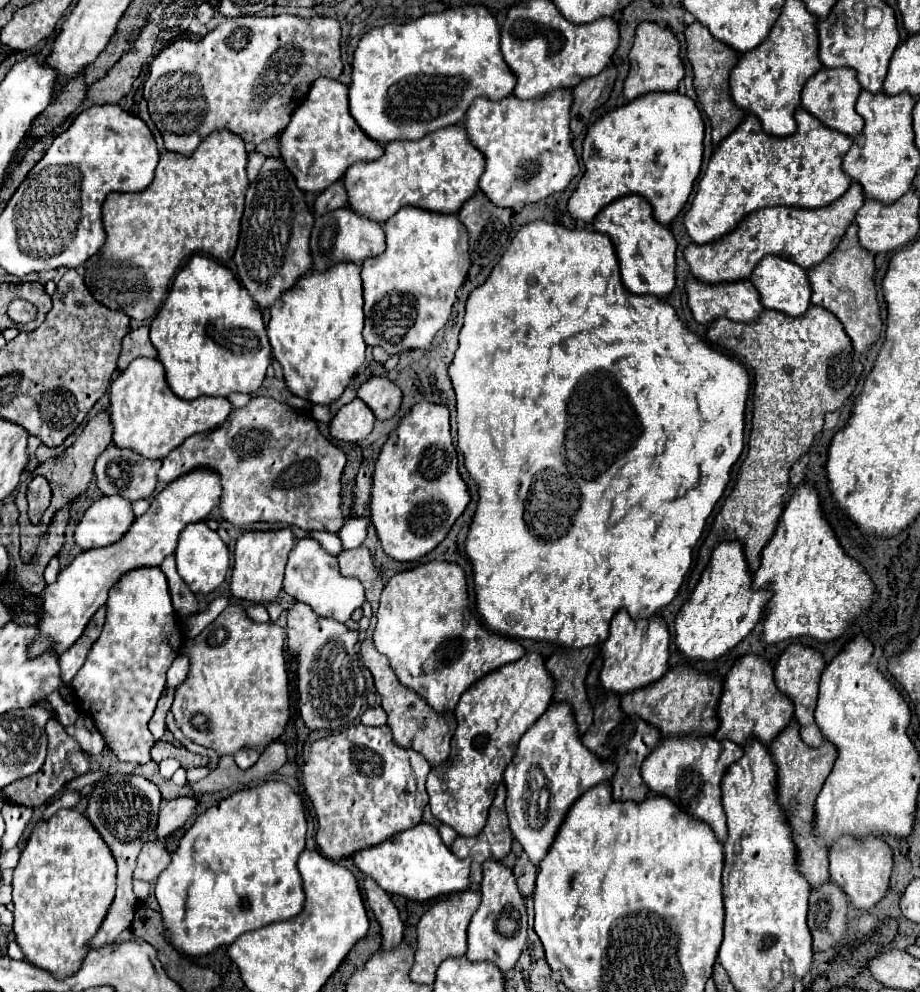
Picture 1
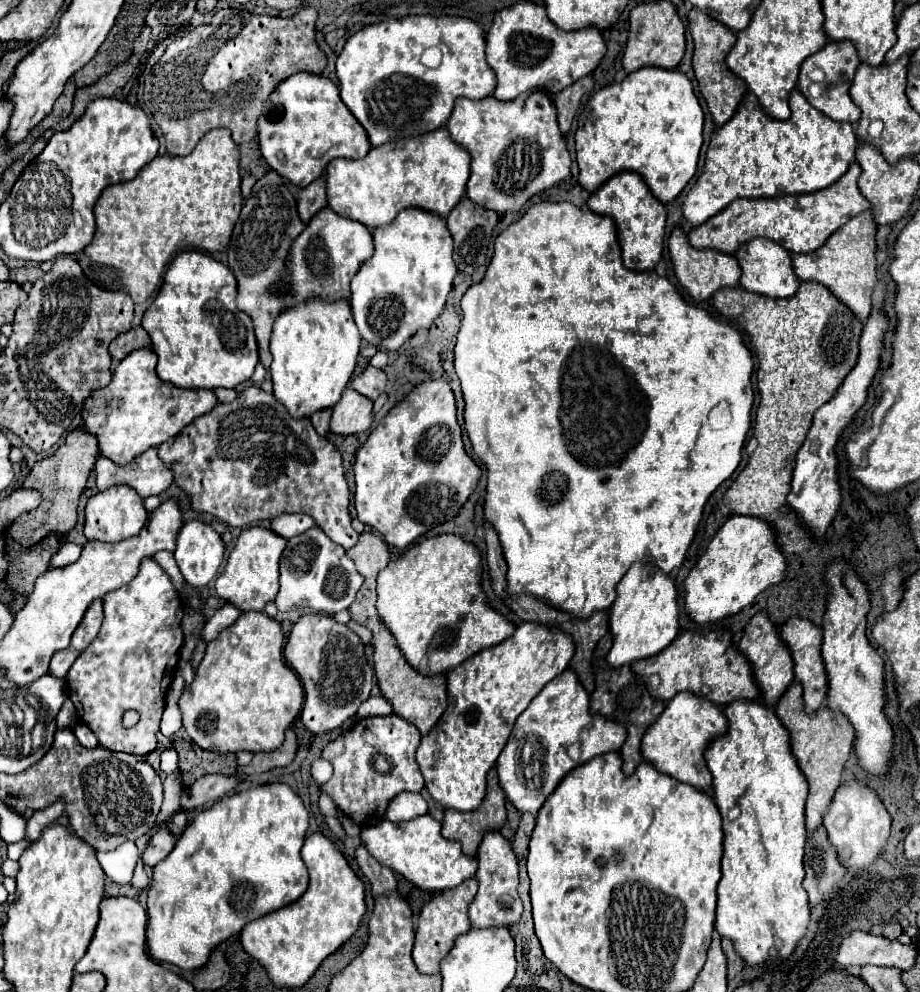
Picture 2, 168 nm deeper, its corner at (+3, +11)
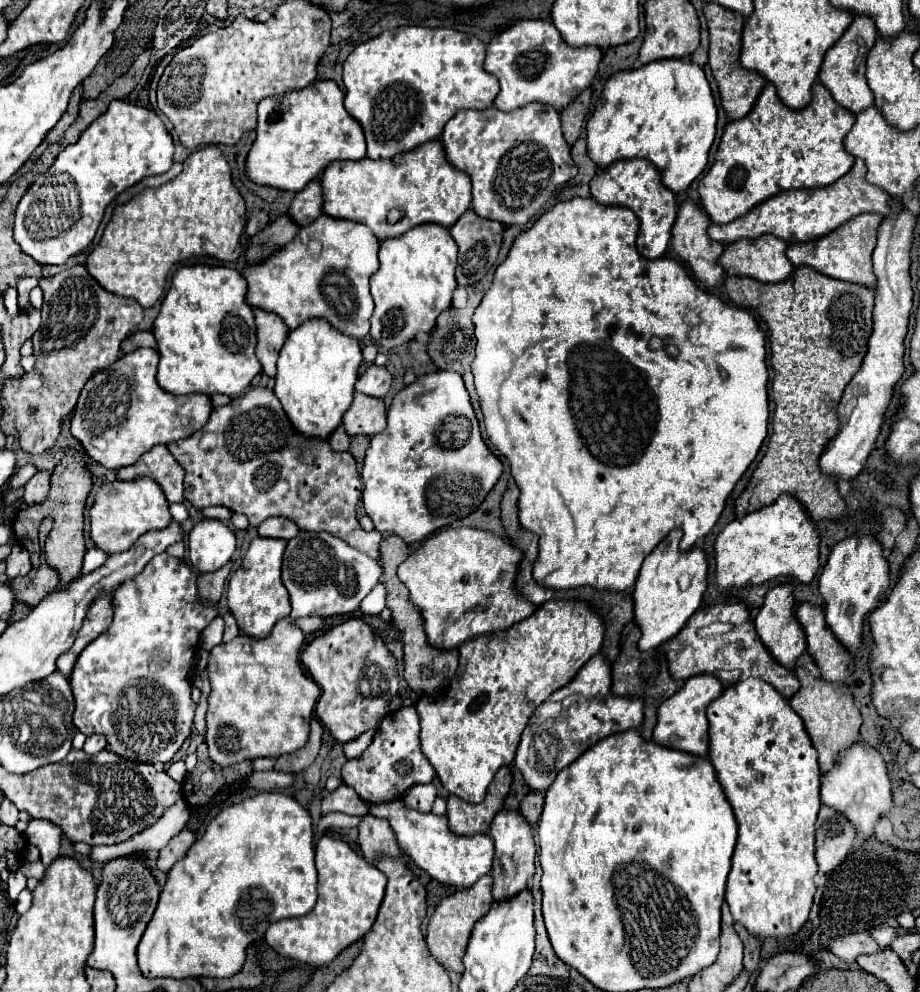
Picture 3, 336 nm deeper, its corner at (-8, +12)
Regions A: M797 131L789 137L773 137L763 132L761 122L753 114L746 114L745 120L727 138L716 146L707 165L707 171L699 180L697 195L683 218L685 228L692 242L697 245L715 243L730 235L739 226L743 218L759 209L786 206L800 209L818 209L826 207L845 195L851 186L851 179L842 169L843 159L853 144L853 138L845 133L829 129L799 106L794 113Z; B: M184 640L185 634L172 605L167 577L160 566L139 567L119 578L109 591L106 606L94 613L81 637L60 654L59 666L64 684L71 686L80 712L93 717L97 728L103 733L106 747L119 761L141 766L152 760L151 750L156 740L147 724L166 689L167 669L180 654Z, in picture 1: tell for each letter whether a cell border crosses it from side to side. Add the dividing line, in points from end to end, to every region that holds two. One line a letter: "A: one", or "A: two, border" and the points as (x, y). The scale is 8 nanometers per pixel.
A: one
B: two, border (106, 606), (101, 630), (70, 684)

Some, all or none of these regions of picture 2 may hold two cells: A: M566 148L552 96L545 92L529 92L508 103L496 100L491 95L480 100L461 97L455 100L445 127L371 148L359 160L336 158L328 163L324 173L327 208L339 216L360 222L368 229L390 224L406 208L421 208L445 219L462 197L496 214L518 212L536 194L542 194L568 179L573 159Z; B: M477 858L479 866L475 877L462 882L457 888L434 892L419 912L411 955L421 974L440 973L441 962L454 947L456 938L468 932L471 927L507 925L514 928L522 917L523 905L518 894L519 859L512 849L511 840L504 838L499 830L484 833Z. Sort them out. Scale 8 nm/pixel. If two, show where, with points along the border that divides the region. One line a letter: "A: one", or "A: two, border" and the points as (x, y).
A: two, border (445, 127), (444, 130), (448, 136), (468, 156), (468, 177), (464, 189), (465, 196)
B: two, border (475, 877), (478, 883), (477, 892), (468, 905), (468, 919), (471, 926)

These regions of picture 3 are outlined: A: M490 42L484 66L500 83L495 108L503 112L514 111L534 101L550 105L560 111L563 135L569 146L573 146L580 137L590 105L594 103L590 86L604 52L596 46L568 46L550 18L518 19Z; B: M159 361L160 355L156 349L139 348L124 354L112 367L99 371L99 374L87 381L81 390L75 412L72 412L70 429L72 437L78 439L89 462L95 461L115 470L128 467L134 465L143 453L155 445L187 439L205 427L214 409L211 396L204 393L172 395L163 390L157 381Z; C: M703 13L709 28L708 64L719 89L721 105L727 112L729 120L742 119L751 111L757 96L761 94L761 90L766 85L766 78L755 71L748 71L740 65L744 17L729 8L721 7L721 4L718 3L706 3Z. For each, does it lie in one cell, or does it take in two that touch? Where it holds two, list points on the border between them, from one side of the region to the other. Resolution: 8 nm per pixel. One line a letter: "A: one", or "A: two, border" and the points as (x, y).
A: two, border (589, 88), (585, 88), (560, 112)
B: one
C: one

